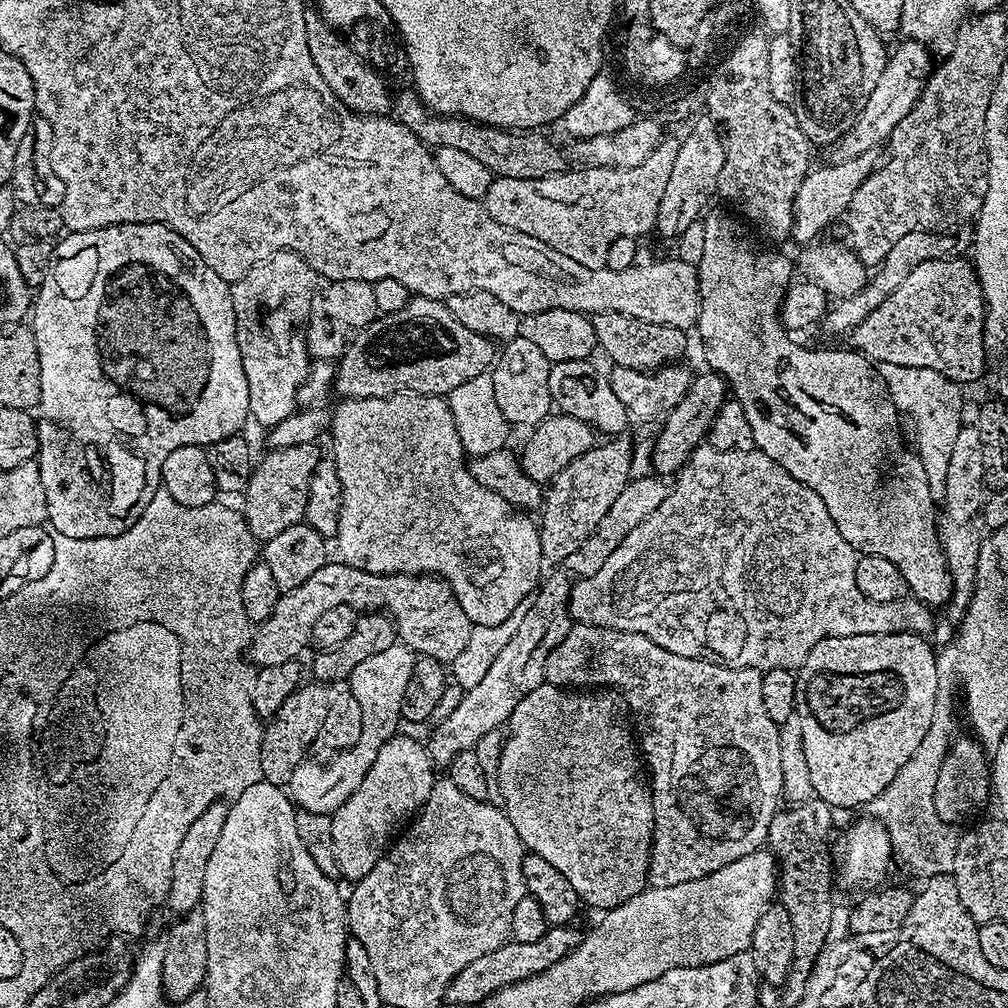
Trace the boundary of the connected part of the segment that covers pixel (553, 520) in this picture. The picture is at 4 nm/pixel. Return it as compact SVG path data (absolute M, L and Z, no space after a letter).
M620 434L615 438L605 439L608 440L605 444L597 443L590 450L586 450L586 454L574 458L574 462L570 462L570 466L563 468L547 485L542 496L542 507L538 512L540 555L545 561L553 560L556 563L553 565L563 565L564 560L570 558L570 554L574 554L574 550L578 550L578 546L582 546L582 542L586 542L586 538L590 538L594 526L598 526L598 522L602 522L602 517L606 514L606 510L610 510L614 498L618 498L618 494L622 494L622 490L628 485L629 479L633 475L632 444L626 437L627 435Z

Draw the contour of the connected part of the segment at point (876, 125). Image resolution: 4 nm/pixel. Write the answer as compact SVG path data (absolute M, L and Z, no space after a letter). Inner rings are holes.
M905 39L903 43L898 45L896 49L891 49L886 66L882 70L882 78L878 78L878 86L874 86L874 91L870 94L870 98L866 98L866 106L858 114L854 126L850 128L841 140L831 145L831 163L838 164L843 160L858 158L858 154L866 154L867 152L879 149L879 144L882 143L881 145L883 145L891 137L892 131L898 126L898 122L902 122L902 118L906 118L906 114L910 114L912 107L924 95L926 85L934 71L934 63L932 64L927 50L924 49L927 47L921 41Z

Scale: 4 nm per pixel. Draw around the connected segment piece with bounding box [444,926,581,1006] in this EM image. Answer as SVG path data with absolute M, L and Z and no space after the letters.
M552 926L546 934L542 934L542 938L538 938L538 942L518 942L509 939L502 946L498 946L498 950L490 954L482 954L482 958L474 958L470 966L458 970L458 974L449 982L444 992L444 1000L452 1004L476 1004L478 1006L493 993L506 986L542 974L542 970L554 966L554 962L566 958L570 950L579 946L581 933L575 932L574 929L575 927L572 926Z

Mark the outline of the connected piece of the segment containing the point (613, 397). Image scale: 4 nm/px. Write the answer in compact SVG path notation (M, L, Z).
M586 359L552 364L548 370L548 385L552 403L563 415L573 416L586 422L597 433L623 433L624 427L630 424L626 406L618 398L618 394L614 394L608 376L604 374L600 376L599 370L592 363L591 359Z

